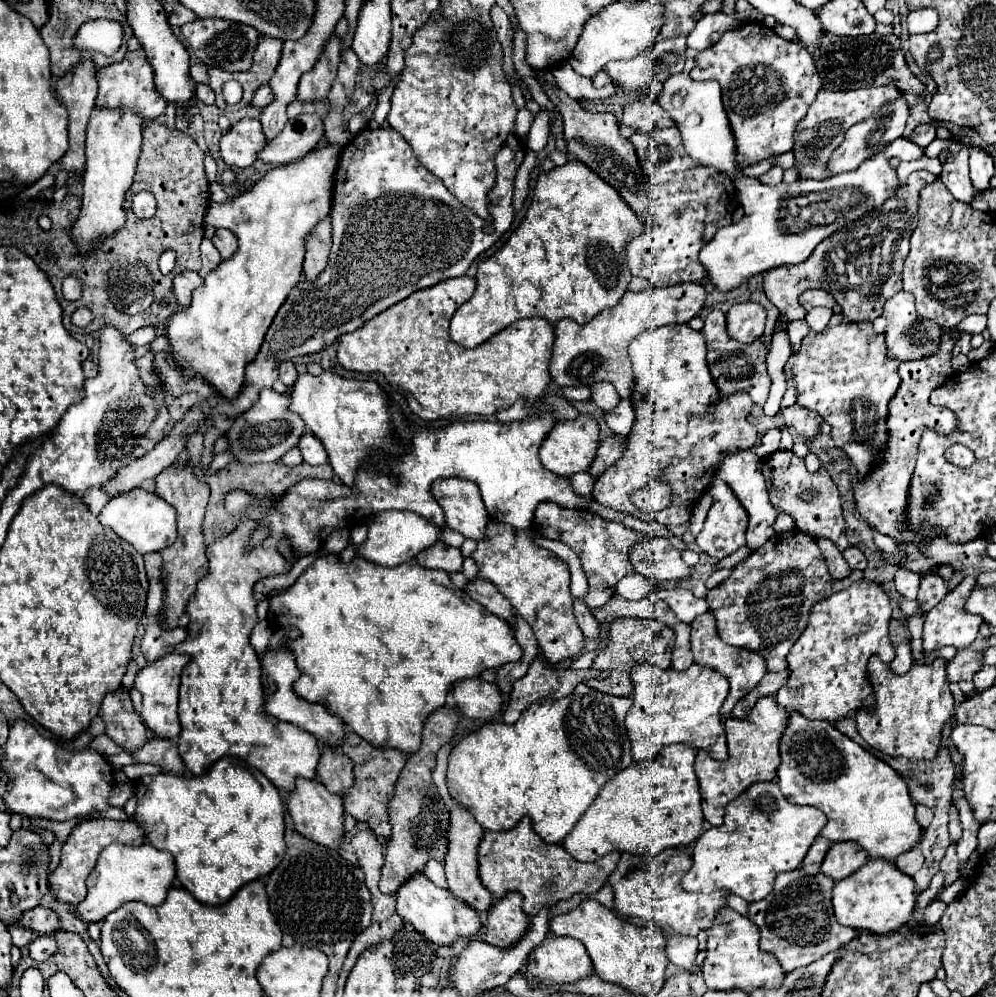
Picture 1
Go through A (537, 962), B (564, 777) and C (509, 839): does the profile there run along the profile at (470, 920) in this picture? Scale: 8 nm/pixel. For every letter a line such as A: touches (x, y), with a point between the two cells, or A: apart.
A: apart
B: apart
C: apart

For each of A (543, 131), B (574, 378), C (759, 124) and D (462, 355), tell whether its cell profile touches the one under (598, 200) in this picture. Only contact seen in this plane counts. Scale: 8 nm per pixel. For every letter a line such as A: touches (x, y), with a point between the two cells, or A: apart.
A: apart
B: touches (594, 316)
C: apart
D: touches (496, 332)

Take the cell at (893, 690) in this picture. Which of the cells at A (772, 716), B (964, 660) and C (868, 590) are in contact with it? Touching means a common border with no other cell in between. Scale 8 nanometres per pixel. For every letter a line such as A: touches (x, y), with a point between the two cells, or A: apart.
A: apart
B: touches (946, 674)
C: touches (868, 682)

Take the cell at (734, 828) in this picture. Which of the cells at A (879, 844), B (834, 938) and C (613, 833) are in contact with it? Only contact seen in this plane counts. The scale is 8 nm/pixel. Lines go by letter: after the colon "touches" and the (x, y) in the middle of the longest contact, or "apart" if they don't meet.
A: touches (804, 804)
B: touches (773, 885)
C: touches (697, 837)

